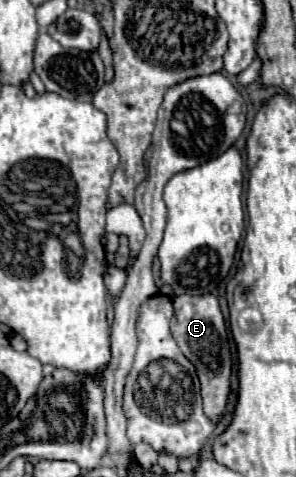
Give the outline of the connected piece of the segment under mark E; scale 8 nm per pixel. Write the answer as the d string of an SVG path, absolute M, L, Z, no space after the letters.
M177 295L173 297L175 319L171 323L171 333L181 349L181 353L195 365L201 381L201 397L205 415L217 423L227 405L229 395L229 377L231 377L231 351L229 335L225 329L225 319L219 309L217 297L207 295Z

